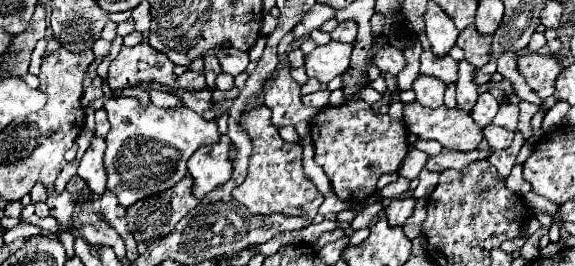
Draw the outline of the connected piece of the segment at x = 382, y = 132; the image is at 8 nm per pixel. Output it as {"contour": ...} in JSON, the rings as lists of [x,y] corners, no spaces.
{"contour":[[[349,69],[343,79],[345,103],[341,107],[319,109],[313,117],[311,137],[315,143],[315,163],[325,171],[335,195],[343,201],[365,201],[375,193],[377,179],[383,173],[399,171],[401,161],[409,151],[409,131],[401,119],[381,115],[361,99],[361,89],[367,85],[367,71]]]}

